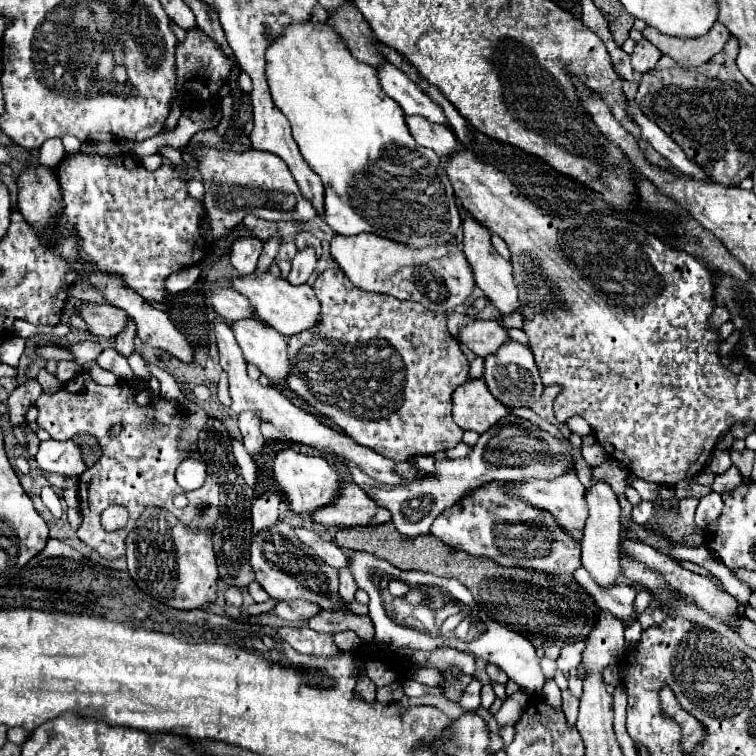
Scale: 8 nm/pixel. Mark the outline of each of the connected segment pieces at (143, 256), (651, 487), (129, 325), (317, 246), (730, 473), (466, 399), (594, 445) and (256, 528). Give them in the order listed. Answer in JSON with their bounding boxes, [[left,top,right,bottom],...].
[[59,153,209,301],[631,475,661,501],[115,317,135,355],[295,233,321,257],[711,465,743,493],[453,379,509,435],[581,435,608,467],[251,493,281,533]]

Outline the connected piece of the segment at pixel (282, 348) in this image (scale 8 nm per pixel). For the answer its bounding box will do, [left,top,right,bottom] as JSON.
[231,317,289,385]

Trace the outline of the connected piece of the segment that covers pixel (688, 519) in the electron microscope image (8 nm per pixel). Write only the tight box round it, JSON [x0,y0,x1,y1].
[679,499,697,525]

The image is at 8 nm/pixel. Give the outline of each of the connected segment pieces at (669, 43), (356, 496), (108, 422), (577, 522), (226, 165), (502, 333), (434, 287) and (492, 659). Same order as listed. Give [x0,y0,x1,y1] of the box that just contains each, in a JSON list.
[[643,23,731,67],[313,481,391,527],[35,371,221,559],[507,467,587,531],[193,149,317,237],[459,321,509,357],[331,233,475,313],[465,619,545,693]]

